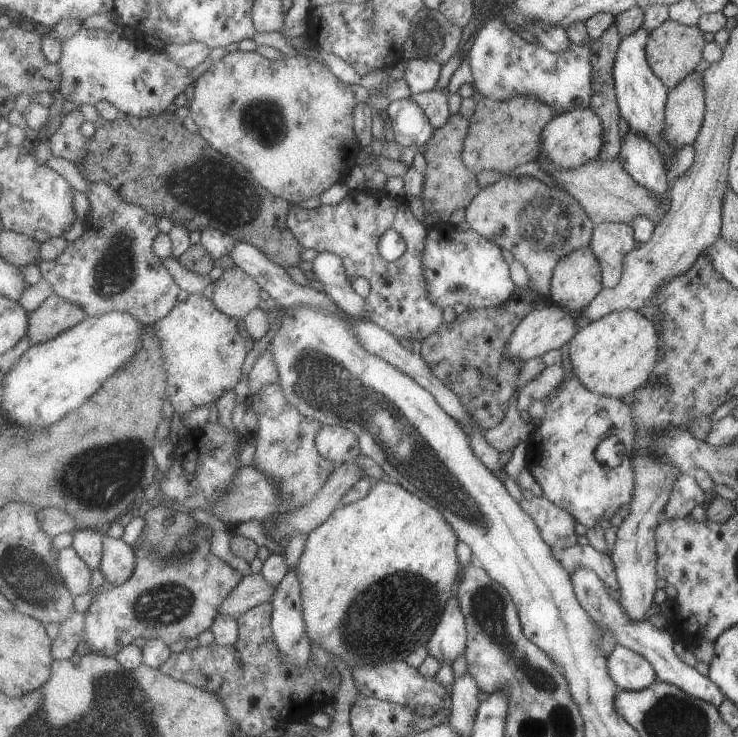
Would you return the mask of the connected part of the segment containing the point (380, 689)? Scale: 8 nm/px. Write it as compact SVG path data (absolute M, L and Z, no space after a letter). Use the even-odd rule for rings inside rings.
M396 661L382 666L360 666L355 670L356 684L363 696L376 697L404 706L432 706L440 711L451 704L451 690L438 678L426 678L421 671L406 661Z

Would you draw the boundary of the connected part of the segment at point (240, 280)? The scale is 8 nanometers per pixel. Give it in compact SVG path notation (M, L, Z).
M237 265L226 270L214 284L214 303L232 318L247 318L264 301L264 288L258 284L256 278L252 278Z

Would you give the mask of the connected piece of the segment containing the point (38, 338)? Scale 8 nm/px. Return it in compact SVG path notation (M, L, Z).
M52 294L36 309L31 316L30 340L32 344L38 345L58 338L75 328L90 317L86 308L80 304L63 298L61 295Z

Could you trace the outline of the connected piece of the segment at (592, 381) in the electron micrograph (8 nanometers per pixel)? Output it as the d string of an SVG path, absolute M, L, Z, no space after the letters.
M619 310L598 318L597 321L581 325L580 330L570 340L570 360L573 364L573 372L578 376L593 394L604 397L615 397L622 399L627 394L633 394L639 387L644 386L652 369L657 364L658 358L658 332L648 318L637 310Z

